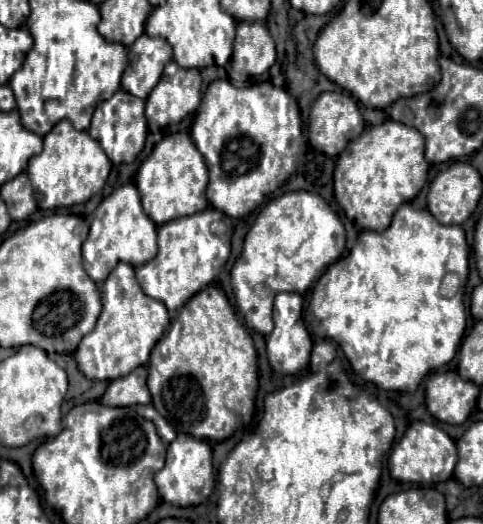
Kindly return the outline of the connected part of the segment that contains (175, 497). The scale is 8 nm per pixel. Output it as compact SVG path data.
M187 433L177 435L177 439L167 449L165 467L155 475L155 483L159 487L163 501L167 501L167 503L173 503L177 507L189 507L189 505L205 503L215 489L211 445L207 441L191 437Z

